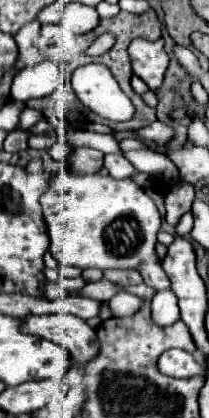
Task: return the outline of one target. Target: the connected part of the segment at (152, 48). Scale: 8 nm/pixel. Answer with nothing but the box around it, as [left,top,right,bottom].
[129,38,169,90]

